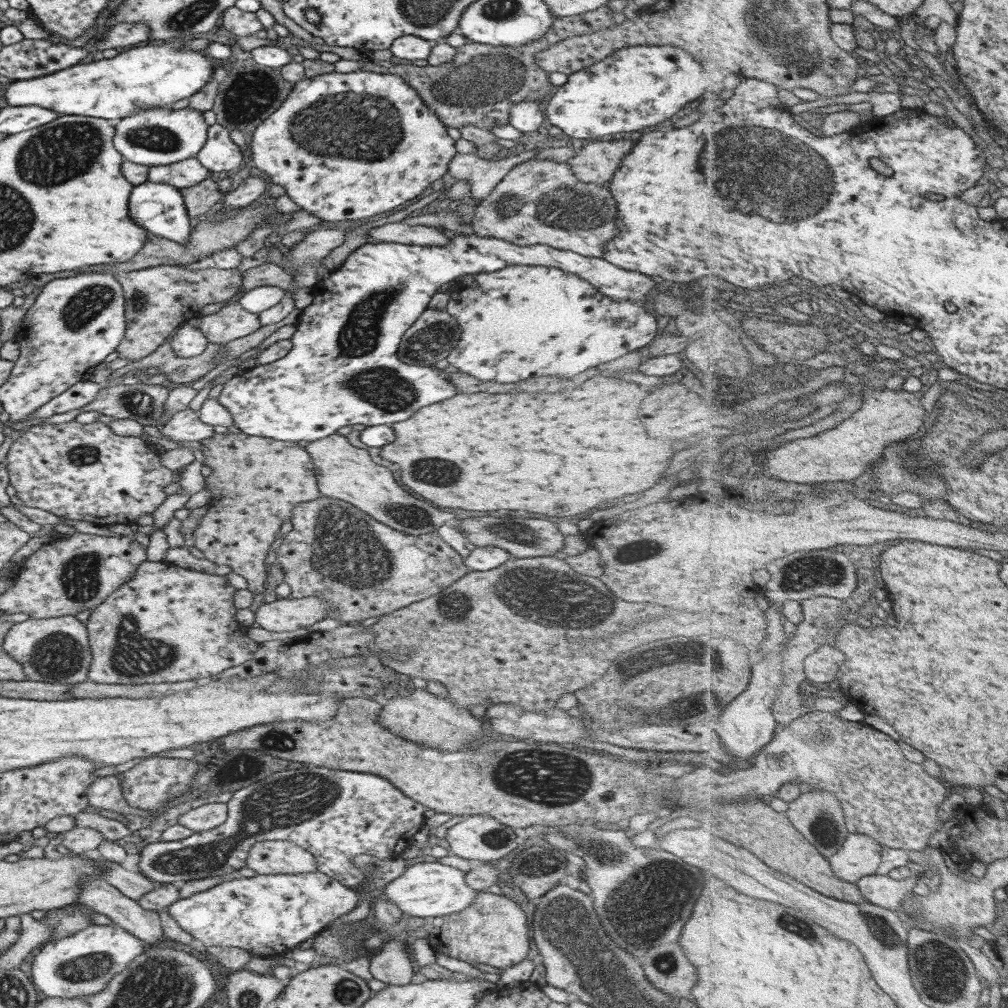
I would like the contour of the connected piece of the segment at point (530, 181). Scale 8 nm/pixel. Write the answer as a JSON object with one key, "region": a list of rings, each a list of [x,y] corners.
{"region":[[[531,159],[513,166],[485,199],[476,202],[470,222],[474,234],[481,238],[497,238],[497,222],[501,222],[497,212],[501,216],[523,214],[539,220],[541,224],[571,230],[571,234],[529,234],[525,236],[525,246],[543,244],[581,256],[601,258],[603,244],[617,236],[617,206],[609,190],[595,186],[595,183],[577,180],[566,163]]]}

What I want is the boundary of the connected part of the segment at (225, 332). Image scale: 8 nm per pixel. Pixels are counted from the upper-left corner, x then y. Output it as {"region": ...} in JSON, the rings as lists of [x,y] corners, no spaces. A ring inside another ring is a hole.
{"region":[[[232,299],[205,310],[198,320],[198,328],[209,343],[225,344],[255,332],[260,327],[257,316]]]}

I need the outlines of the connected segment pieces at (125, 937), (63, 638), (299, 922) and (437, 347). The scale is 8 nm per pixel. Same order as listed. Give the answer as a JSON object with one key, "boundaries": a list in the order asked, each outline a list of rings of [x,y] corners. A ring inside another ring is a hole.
{"boundaries":[[[[89,924],[85,928],[45,943],[31,962],[31,982],[45,997],[87,997],[105,987],[105,983],[127,963],[145,951],[145,944],[120,926]]],[[[75,615],[59,616],[57,618],[30,618],[24,622],[19,622],[19,624],[13,624],[4,635],[2,648],[8,656],[21,663],[23,673],[28,681],[73,685],[87,680],[89,662],[92,658],[88,646],[88,631],[85,623],[79,622]]],[[[313,871],[299,874],[254,875],[249,878],[223,881],[208,890],[177,899],[164,910],[174,918],[181,930],[202,942],[205,948],[207,945],[231,946],[243,949],[251,955],[275,957],[284,955],[307,938],[317,935],[335,918],[347,914],[356,906],[357,898],[353,888],[342,886],[339,881],[322,872]]],[[[427,308],[415,322],[405,330],[397,348],[397,358],[406,365],[425,366],[432,365],[437,360],[447,358],[454,351],[461,336],[461,329],[457,328],[457,319],[442,308]]]]}

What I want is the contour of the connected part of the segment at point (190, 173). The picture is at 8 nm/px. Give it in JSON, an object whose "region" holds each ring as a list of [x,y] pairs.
{"region":[[[194,157],[174,164],[149,167],[147,180],[154,183],[165,183],[181,189],[199,184],[205,179],[207,172]]]}

